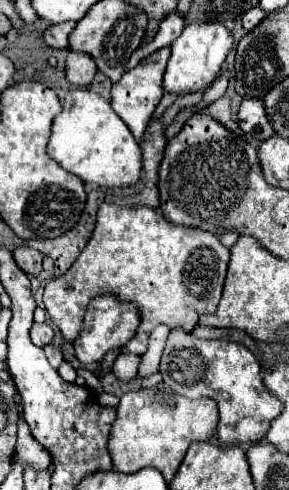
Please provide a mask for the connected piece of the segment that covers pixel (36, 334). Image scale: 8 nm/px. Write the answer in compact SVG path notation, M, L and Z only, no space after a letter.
M34 322L34 326L32 326L32 330L30 330L30 338L32 338L32 342L36 344L36 346L46 346L46 344L50 344L52 340L54 340L54 330L48 326L48 324L38 324L38 322Z

